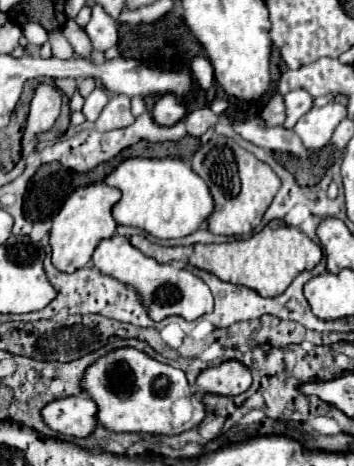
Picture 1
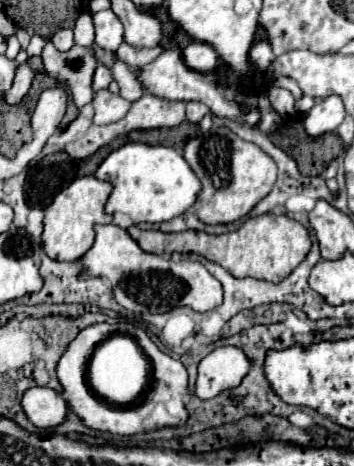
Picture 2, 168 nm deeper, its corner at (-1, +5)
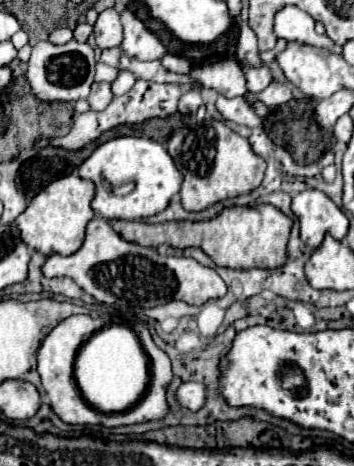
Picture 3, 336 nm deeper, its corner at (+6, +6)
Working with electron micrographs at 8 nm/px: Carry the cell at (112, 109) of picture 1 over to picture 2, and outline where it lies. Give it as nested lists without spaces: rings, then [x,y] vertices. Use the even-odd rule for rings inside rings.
[[[100,90],[96,92],[94,98],[94,124],[112,124],[118,122],[120,118],[124,118],[124,114],[128,112],[130,102],[120,98],[118,94],[112,94],[110,90]]]

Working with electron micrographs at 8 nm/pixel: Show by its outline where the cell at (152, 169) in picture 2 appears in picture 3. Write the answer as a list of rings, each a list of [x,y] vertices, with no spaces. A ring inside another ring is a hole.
[[[117,137],[99,145],[79,167],[83,179],[91,179],[97,187],[91,207],[103,219],[139,221],[167,209],[173,195],[181,189],[181,171],[175,167],[167,149],[147,137]]]

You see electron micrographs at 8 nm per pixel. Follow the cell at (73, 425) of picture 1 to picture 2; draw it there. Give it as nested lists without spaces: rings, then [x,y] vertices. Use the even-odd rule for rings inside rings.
[[[44,386],[28,388],[22,394],[20,406],[26,418],[38,428],[52,428],[62,424],[68,412],[68,404],[64,402],[64,396]]]

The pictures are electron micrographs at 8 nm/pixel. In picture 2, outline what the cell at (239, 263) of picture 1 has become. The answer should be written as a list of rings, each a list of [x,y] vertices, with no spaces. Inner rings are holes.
[[[262,214],[262,216],[248,218],[236,232],[228,232],[228,234],[220,234],[220,236],[212,236],[212,234],[196,232],[196,230],[186,230],[186,232],[178,232],[178,234],[168,234],[170,238],[166,242],[166,232],[140,230],[138,226],[130,226],[128,234],[138,242],[138,246],[144,252],[166,254],[166,248],[180,250],[180,252],[188,250],[188,252],[200,254],[200,256],[220,264],[236,278],[252,276],[252,278],[268,280],[274,284],[284,280],[306,258],[306,254],[312,246],[310,234],[300,222],[296,222],[288,216],[276,216],[276,214]]]

